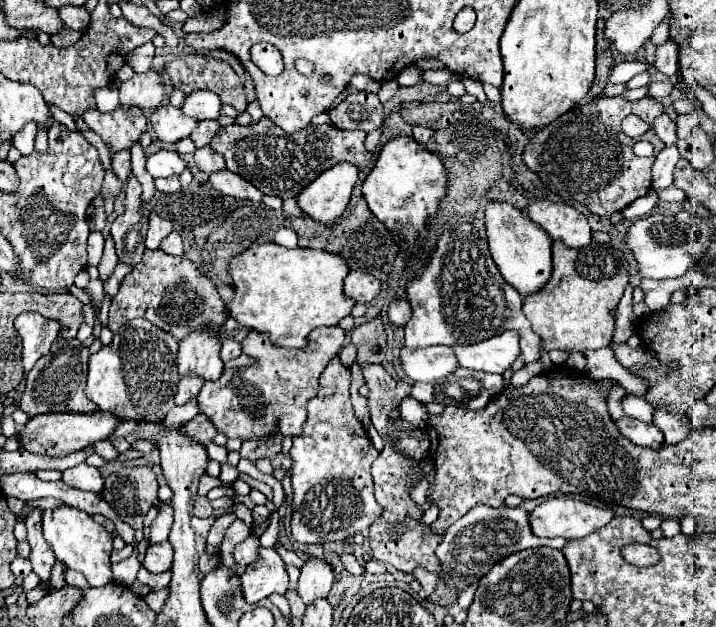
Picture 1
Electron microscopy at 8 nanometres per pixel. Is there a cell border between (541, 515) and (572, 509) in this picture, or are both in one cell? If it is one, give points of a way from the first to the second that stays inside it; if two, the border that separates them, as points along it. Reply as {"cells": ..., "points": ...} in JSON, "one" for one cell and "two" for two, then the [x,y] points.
{"cells":"one","points":[[557,508]]}

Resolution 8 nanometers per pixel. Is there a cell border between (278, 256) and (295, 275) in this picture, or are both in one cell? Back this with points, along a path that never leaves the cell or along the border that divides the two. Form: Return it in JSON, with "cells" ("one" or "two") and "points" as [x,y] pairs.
{"cells":"one","points":[[283,267]]}

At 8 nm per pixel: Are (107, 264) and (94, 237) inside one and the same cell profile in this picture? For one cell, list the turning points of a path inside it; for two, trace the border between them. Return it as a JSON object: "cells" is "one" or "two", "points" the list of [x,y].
{"cells":"two","points":[[98,267],[98,264],[102,259],[104,244],[106,244],[105,237]]}

